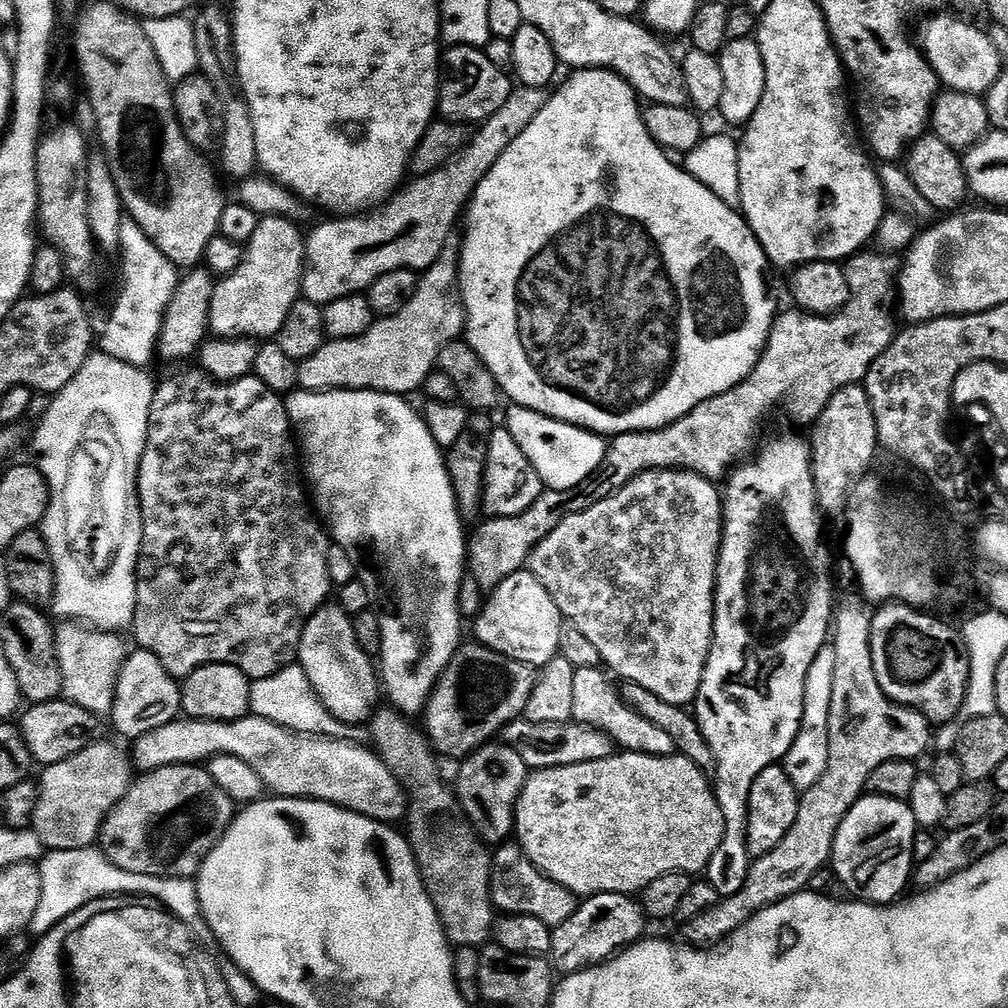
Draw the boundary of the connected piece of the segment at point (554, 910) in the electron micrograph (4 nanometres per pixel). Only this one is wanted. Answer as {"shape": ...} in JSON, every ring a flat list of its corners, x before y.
{"shape":[[505,842,495,849,492,856,492,902,501,913,521,912,546,922,548,928,557,928,578,907,575,892,545,876,516,842]]}

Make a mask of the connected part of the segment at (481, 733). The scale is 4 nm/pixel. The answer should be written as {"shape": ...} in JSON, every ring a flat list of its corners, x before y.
{"shape":[[479,642,471,643,456,649,429,696,428,707,422,716,428,727,426,735,441,757,467,758,477,748,489,743,501,728,523,713,536,685,537,673,533,665,518,662]]}

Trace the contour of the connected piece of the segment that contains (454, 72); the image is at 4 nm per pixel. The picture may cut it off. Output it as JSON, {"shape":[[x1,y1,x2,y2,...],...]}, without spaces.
{"shape":[[452,46,443,53,442,79,438,89,438,112,443,119,453,122,483,122,502,109,510,98,514,84,509,73,504,73,486,52,479,47]]}

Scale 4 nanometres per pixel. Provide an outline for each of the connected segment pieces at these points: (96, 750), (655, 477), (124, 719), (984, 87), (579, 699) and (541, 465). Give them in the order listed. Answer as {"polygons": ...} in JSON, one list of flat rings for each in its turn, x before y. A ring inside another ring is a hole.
{"polygons":[[[103,742,86,746,62,762,47,765,41,772,44,773,38,779,40,793,31,827,48,850,93,847,105,817,128,793,128,786,134,779,125,755,123,758,114,745]],[[683,470,643,472,622,485,618,491,613,492,602,502,581,512,570,514,562,522,558,522,558,526,554,526,554,530,550,530,550,534,546,534,542,543,532,551,526,568,536,575,538,582,542,582,542,586,546,586,550,598,554,598,558,606,561,617,578,630,582,630,586,638,590,638,590,642,597,647,600,659,606,668,608,664,609,673,617,672,622,678,621,681,642,686,645,690,650,690,650,694,658,694,662,702,688,706,695,701,698,694,704,667,712,649,712,635,716,621,716,563,720,560,723,519,722,492,713,481,698,475,697,472]],[[133,651,124,661,120,671,110,721,112,720,113,726,124,736,129,738,145,736,147,732,171,724,181,715,181,691,177,677,166,670,164,663,153,652]],[[936,14,924,28,922,51,928,57,928,65,936,72,937,81,945,89,983,97,996,84,1002,71,1000,51,994,46,987,31,975,28,964,20]],[[578,668,574,674,574,714,572,720,585,724,588,728,597,728,605,732,613,745,619,746,625,752,641,752,647,756,677,755,674,738,658,730,654,722,646,722,625,702,623,695,616,692,600,668],[621,744,621,745,620,745]],[[509,407,506,427,508,433,522,446,522,454,534,466,544,482,545,489,565,492,577,488,588,477,594,475,604,461,606,440,603,435,579,428,577,424,567,424,549,416,538,414,529,408]]]}

